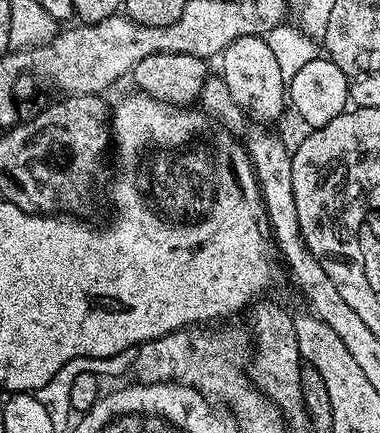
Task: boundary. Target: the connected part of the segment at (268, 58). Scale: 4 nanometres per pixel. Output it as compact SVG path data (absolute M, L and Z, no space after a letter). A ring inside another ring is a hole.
M244 36L243 38L235 38L235 42L231 42L231 46L227 46L223 55L220 57L219 74L227 82L227 90L231 90L231 98L235 98L235 102L239 102L239 106L245 111L246 117L250 121L260 122L262 125L269 126L281 116L281 111L287 108L287 84L280 74L278 60L274 57L274 52L268 45L264 36Z

